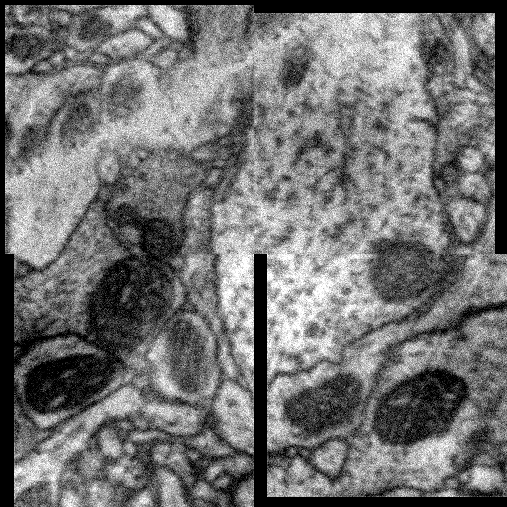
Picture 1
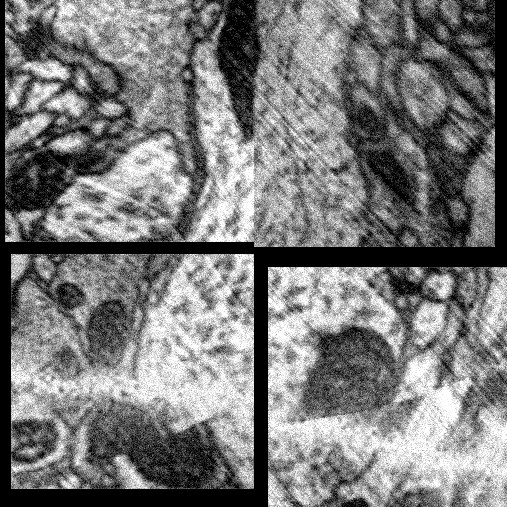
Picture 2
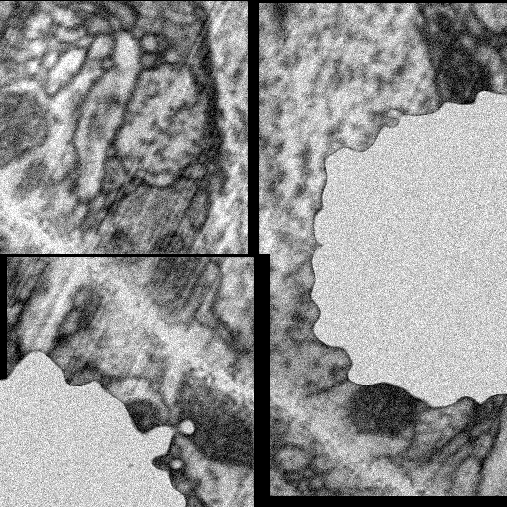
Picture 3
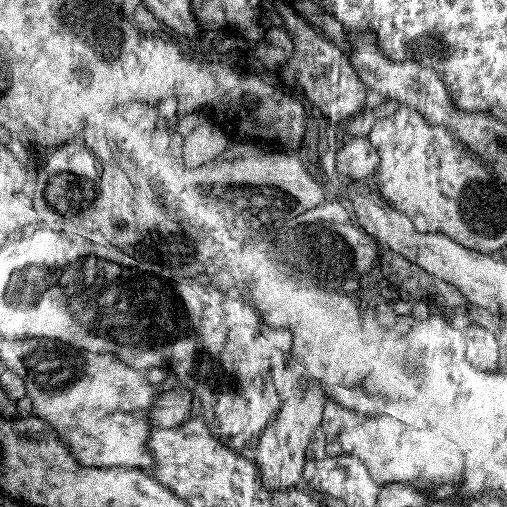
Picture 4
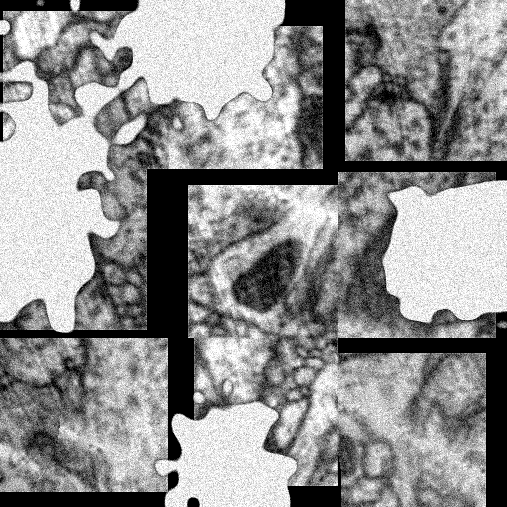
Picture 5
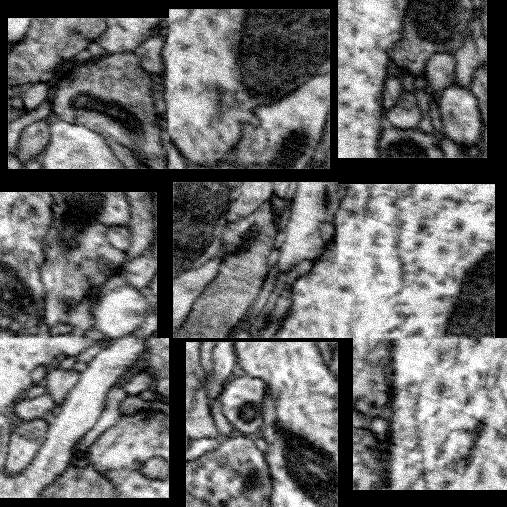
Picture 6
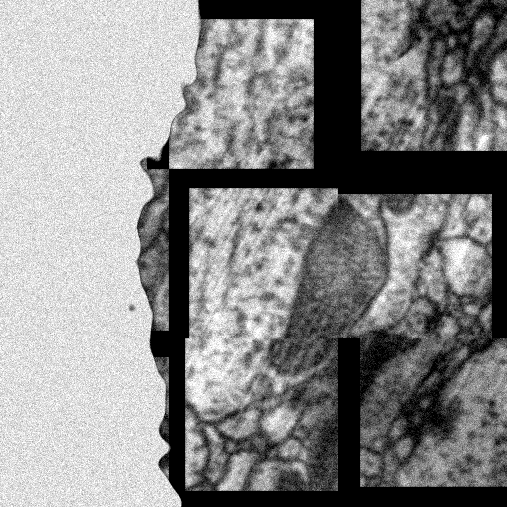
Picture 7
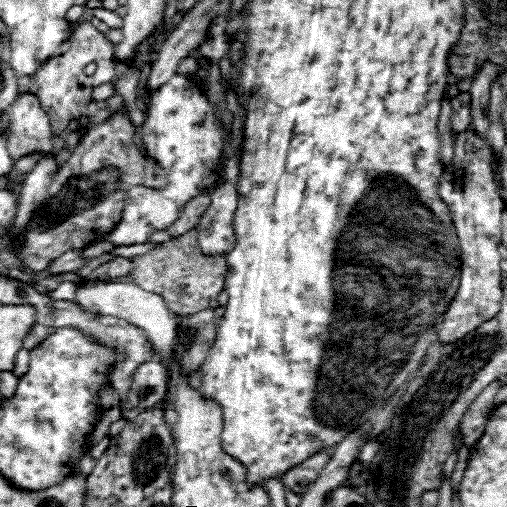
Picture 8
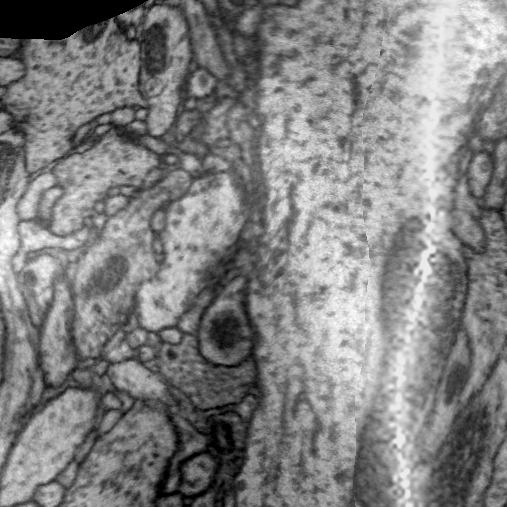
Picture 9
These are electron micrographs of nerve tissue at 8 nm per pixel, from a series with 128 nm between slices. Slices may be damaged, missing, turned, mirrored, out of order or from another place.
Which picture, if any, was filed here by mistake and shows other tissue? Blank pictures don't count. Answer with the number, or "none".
4

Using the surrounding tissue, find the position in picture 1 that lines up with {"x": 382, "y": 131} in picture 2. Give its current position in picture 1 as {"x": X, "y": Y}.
{"x": 458, "y": 81}

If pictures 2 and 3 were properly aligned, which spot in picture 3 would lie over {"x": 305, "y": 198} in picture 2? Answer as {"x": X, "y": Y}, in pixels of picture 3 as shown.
{"x": 375, "y": 101}

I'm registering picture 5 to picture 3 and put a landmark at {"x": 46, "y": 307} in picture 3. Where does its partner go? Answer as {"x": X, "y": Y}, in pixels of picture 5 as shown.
{"x": 378, "y": 500}

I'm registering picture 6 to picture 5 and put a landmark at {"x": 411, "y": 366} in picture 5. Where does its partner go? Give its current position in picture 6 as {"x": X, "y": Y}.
{"x": 30, "y": 493}

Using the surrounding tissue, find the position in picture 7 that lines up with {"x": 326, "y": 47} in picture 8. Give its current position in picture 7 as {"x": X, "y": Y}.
{"x": 228, "y": 43}

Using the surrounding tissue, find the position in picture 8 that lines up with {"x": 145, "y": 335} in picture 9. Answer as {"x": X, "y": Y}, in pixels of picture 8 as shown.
{"x": 132, "y": 244}

